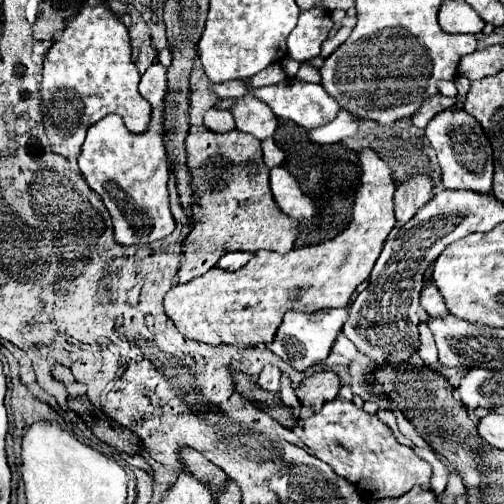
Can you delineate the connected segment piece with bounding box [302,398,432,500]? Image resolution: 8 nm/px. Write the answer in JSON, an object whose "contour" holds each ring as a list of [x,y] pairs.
{"contour":[[[338,398],[324,402],[322,410],[304,422],[302,442],[316,458],[330,464],[338,476],[352,482],[368,500],[398,498],[414,486],[430,488],[432,466],[416,456],[410,446],[398,444],[392,430],[378,416],[364,412],[352,402]]]}

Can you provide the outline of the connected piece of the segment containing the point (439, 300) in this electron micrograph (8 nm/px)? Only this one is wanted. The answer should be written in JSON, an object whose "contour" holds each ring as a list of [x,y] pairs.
{"contour":[[[428,280],[420,292],[420,304],[422,308],[430,314],[430,316],[442,316],[442,314],[448,314],[446,310],[446,304],[444,304],[444,298],[440,294],[440,290],[436,288],[436,284],[432,280]]]}

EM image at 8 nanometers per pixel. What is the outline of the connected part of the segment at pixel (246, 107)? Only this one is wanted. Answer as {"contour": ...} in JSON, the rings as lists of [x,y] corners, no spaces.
{"contour":[[[244,94],[242,98],[236,98],[232,116],[240,132],[248,132],[258,140],[270,138],[278,126],[276,114],[272,114],[268,104],[254,98],[254,94]]]}

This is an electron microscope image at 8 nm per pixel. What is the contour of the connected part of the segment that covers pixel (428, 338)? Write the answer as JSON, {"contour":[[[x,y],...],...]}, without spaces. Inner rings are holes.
{"contour":[[[420,322],[420,350],[418,350],[418,354],[426,366],[432,366],[438,362],[438,350],[436,350],[432,332],[428,330],[426,322]]]}

